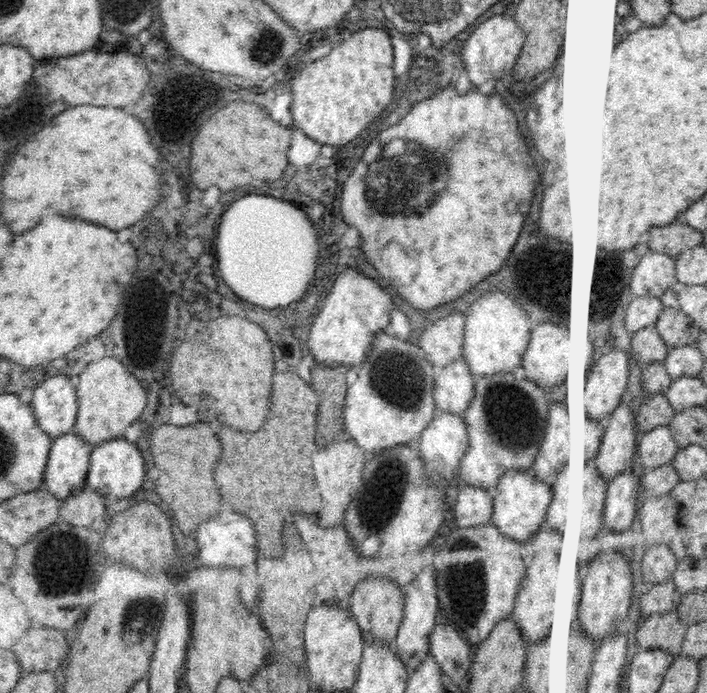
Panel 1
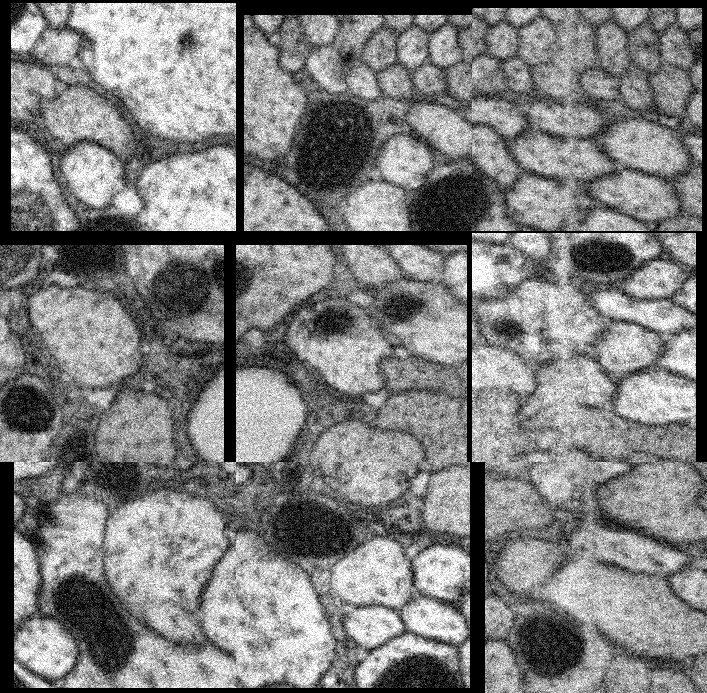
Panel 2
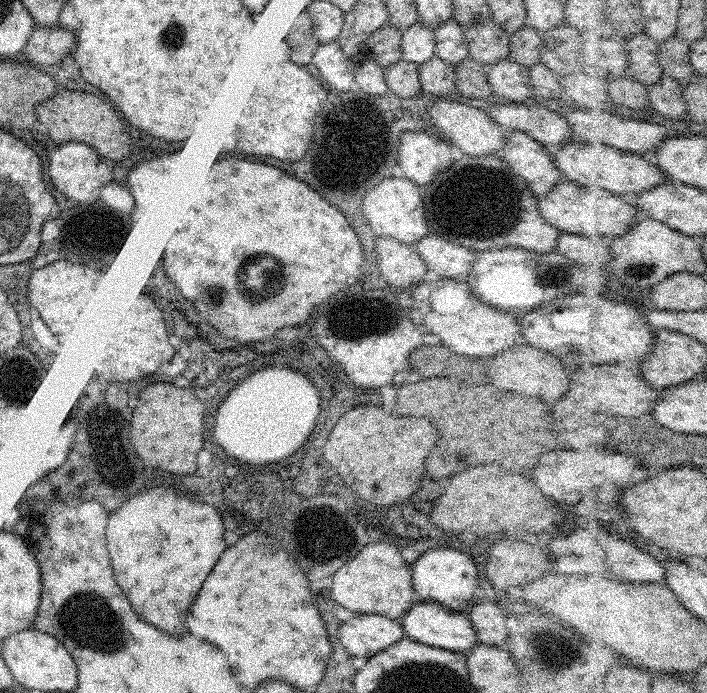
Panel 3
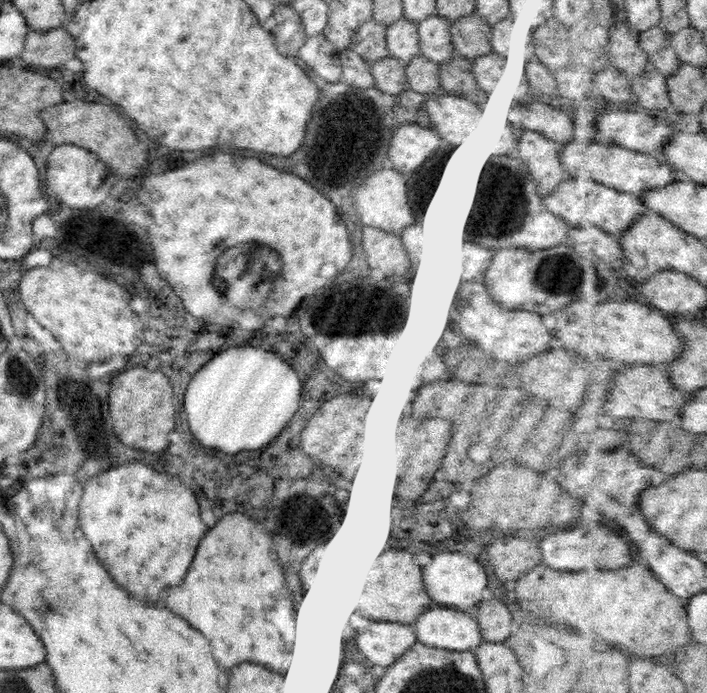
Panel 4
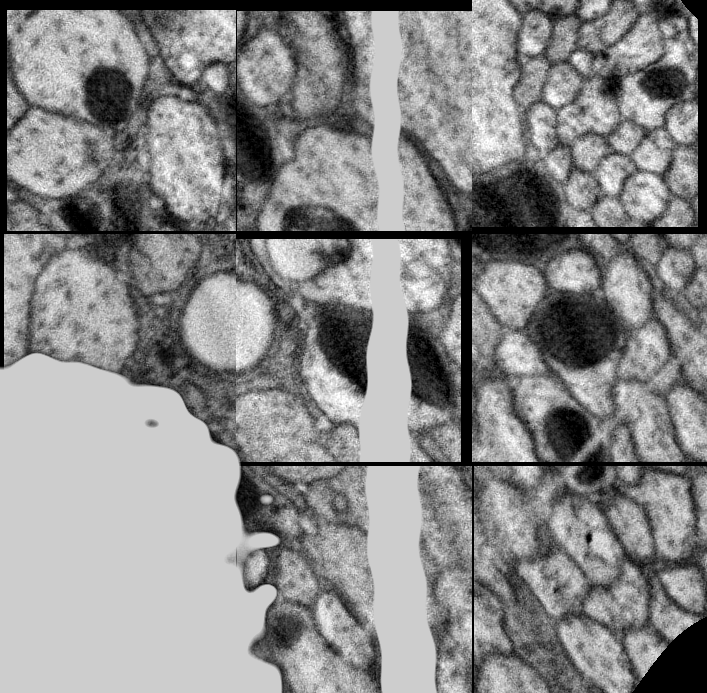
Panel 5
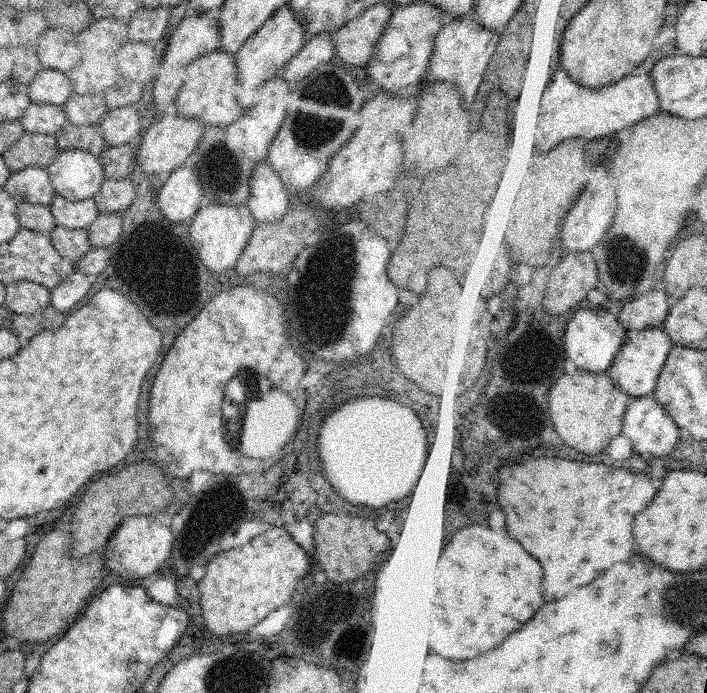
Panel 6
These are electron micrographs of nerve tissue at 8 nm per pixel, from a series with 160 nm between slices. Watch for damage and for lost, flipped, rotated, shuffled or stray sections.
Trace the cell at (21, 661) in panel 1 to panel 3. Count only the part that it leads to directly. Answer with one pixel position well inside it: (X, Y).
(630, 690)

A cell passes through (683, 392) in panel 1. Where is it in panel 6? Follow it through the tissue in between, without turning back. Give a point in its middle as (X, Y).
(75, 174)

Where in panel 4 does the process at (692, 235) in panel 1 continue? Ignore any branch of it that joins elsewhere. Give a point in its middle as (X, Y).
(290, 36)

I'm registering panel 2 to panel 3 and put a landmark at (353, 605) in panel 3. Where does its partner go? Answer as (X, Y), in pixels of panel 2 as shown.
(348, 598)

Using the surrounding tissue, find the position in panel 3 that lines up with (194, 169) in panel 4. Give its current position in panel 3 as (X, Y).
(215, 181)

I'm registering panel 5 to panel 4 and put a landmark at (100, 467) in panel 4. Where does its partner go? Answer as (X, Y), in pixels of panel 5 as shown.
(89, 261)

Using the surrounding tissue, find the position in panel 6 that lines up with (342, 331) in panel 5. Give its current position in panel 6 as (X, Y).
(305, 339)

